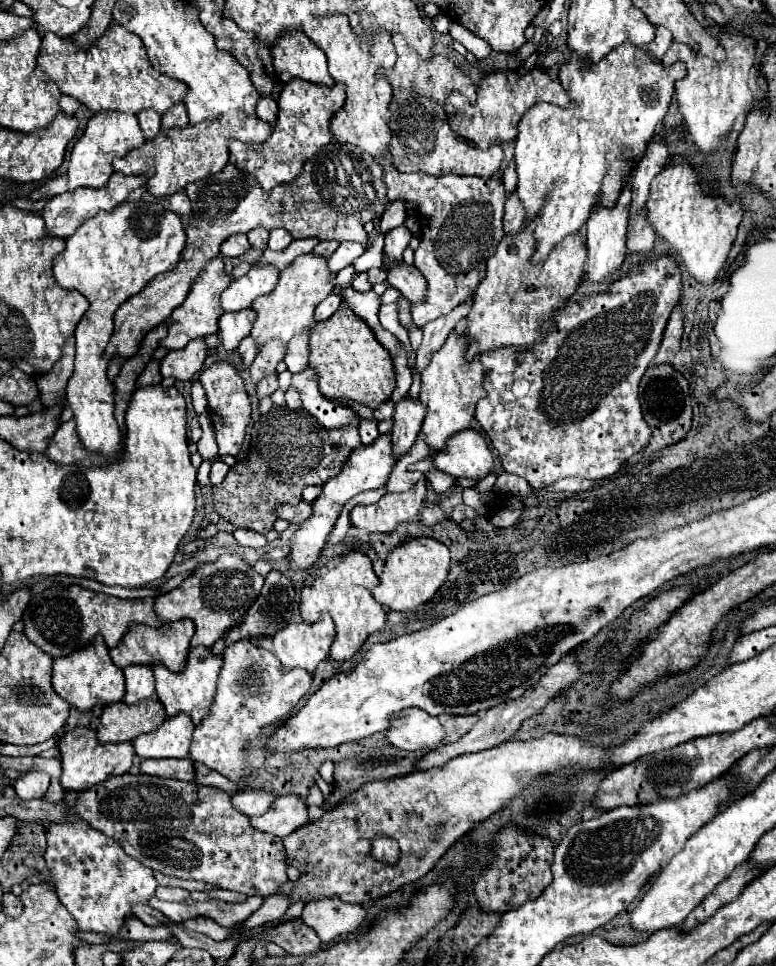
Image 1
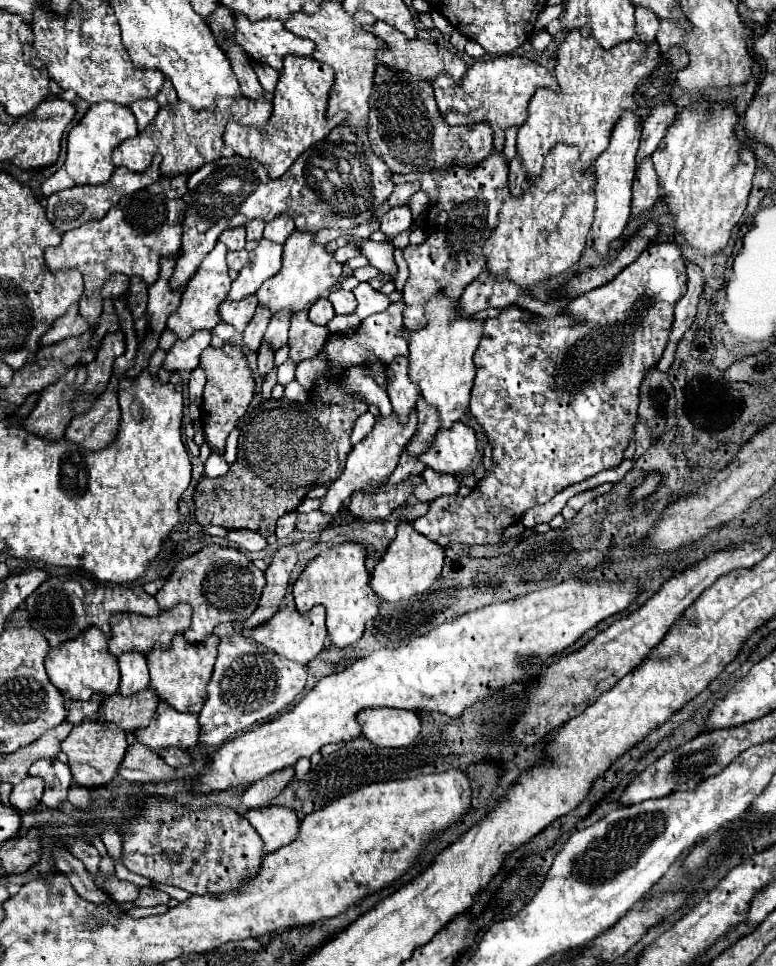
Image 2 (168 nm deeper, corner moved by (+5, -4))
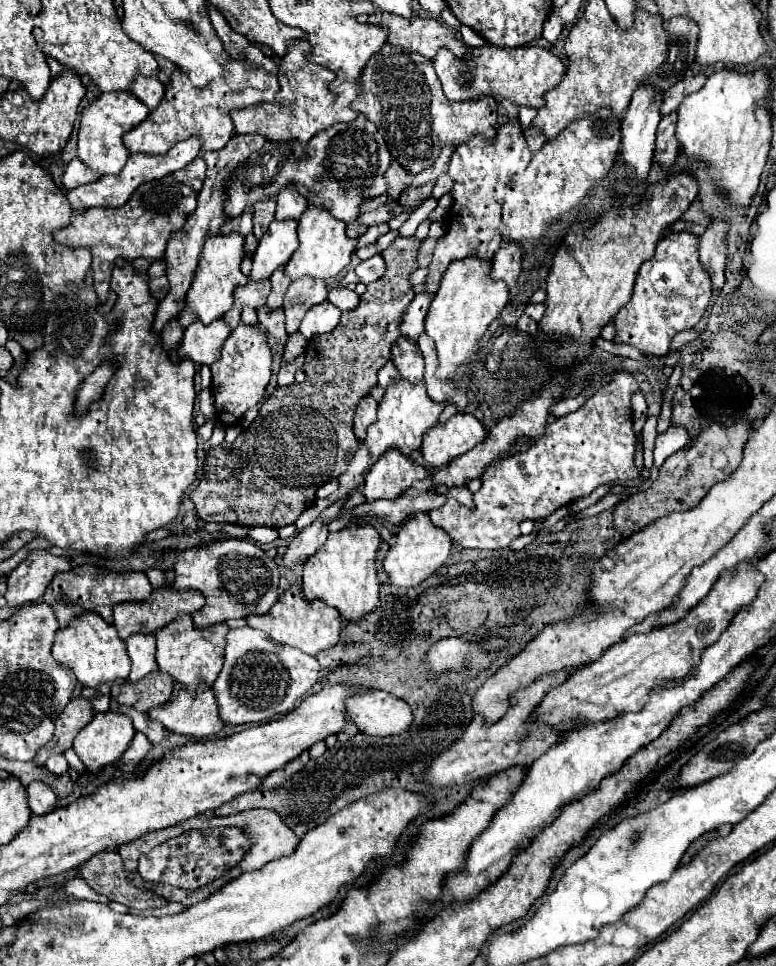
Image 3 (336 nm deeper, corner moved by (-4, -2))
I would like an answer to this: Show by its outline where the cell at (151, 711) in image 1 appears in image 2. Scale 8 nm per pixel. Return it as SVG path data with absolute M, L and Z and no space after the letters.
M152 688L140 690L130 698L122 694L112 694L104 698L100 708L100 722L102 724L116 724L126 732L134 732L140 726L146 726L156 712L160 698Z

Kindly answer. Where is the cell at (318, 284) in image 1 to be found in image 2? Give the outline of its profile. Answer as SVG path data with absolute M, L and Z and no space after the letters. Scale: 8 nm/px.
M296 230L284 244L282 270L274 278L270 278L270 282L262 284L262 288L256 292L256 298L262 306L270 308L274 314L282 308L298 312L302 308L308 308L318 298L328 296L328 292L340 280L340 274L342 264L334 258L334 252L328 252L326 246L318 246L318 242L314 242L314 234Z

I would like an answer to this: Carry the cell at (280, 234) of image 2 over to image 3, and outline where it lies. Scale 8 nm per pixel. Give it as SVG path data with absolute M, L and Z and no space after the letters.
M285 188L279 192L277 214L275 214L277 220L281 220L281 222L299 220L305 210L307 210L307 200L295 188Z

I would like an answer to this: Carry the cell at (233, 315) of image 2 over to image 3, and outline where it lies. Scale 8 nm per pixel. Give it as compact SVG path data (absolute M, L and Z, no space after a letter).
M265 280L263 284L247 284L243 288L237 288L233 298L235 298L235 304L241 304L241 306L251 306L251 308L259 308L265 304L267 296L271 292L271 282Z

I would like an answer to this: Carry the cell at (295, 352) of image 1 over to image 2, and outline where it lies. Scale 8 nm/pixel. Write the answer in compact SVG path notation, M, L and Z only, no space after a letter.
M300 310L294 314L290 324L290 358L302 362L306 358L314 358L328 338L326 326L316 326L308 320L308 310Z

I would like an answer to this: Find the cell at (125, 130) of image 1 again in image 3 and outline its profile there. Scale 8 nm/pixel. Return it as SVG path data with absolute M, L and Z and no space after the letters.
M107 92L101 94L93 104L89 104L83 110L81 116L81 126L79 126L79 148L77 148L77 158L91 170L95 170L101 176L115 176L115 172L121 172L129 152L123 146L123 136L137 128L149 114L149 108L139 102L131 92Z

